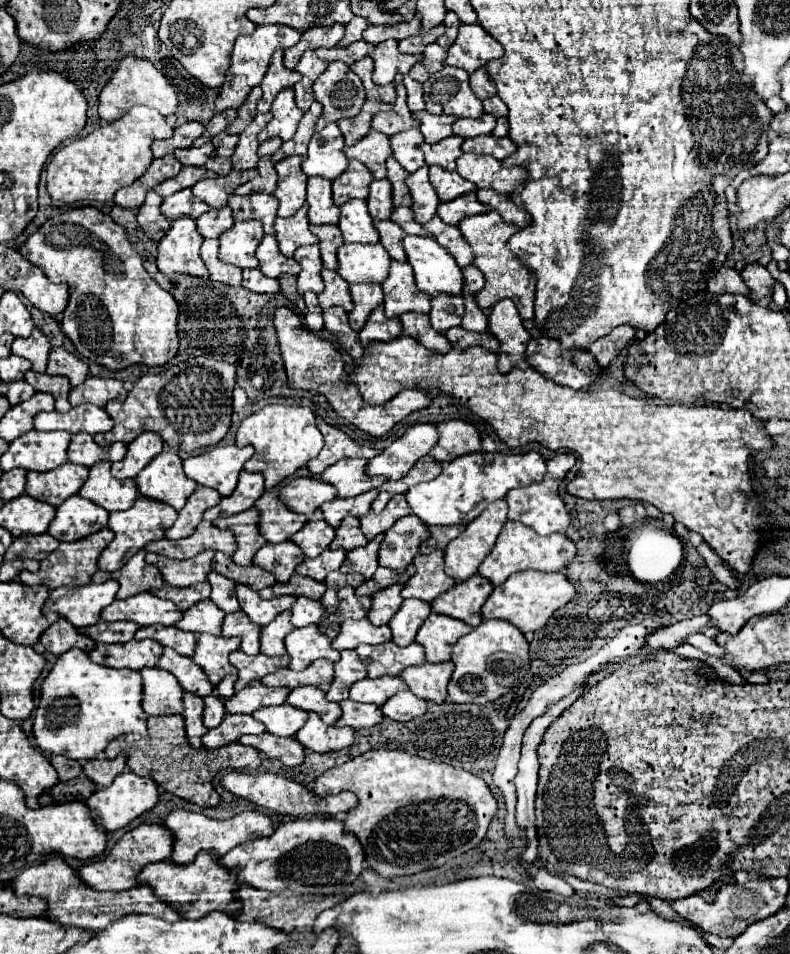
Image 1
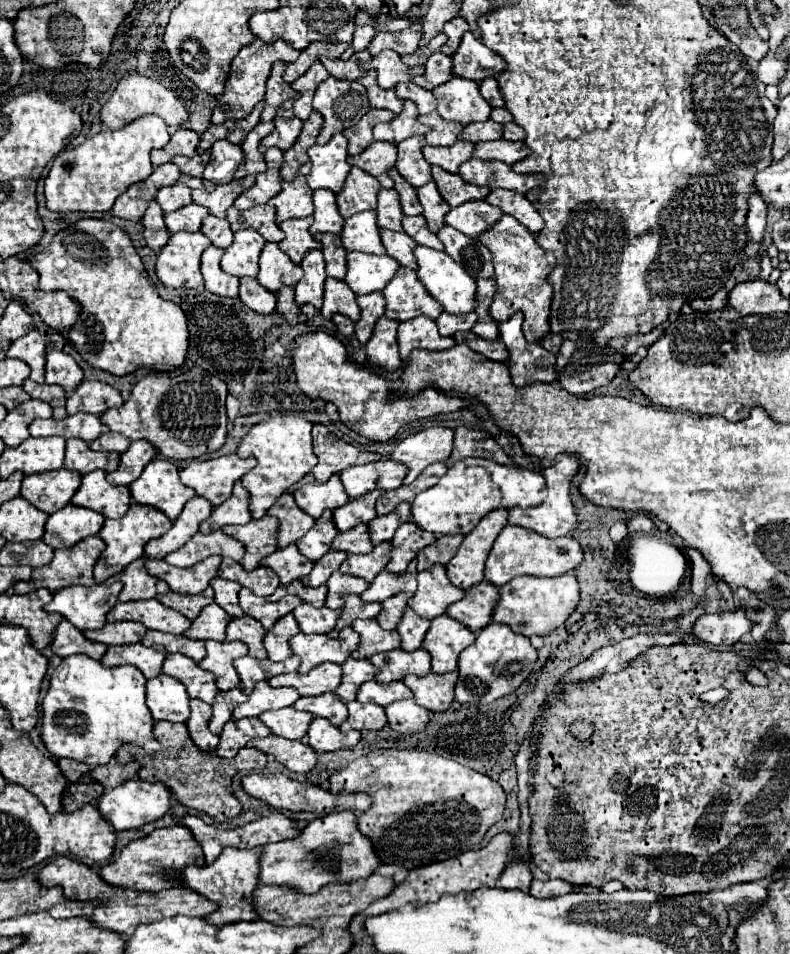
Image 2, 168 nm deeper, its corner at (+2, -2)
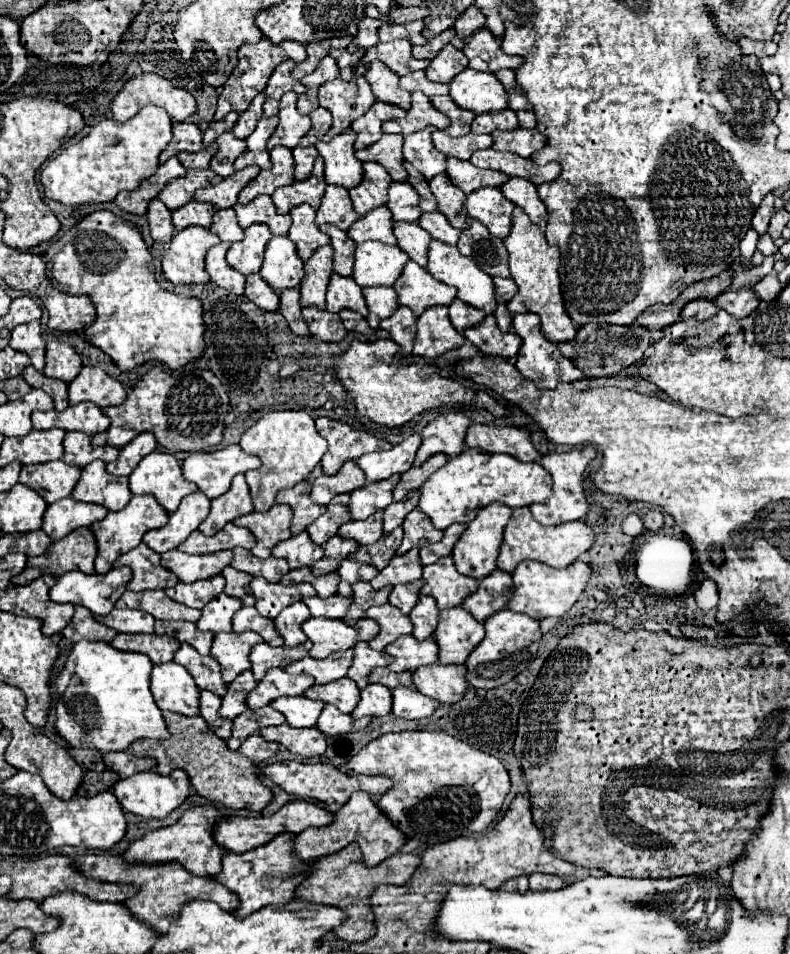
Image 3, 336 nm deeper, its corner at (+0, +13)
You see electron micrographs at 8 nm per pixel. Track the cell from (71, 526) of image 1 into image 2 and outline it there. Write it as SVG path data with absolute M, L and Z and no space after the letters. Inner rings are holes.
M68 503L66 507L48 517L46 533L42 539L52 549L72 547L84 537L96 535L102 529L102 525L104 525L104 515L100 515L98 511Z

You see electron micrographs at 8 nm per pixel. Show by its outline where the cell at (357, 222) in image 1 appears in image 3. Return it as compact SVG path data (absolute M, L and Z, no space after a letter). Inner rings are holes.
M386 206L374 208L374 212L368 212L368 216L358 218L358 222L350 228L348 236L362 244L366 240L378 240L382 244L396 244L396 236L392 232L392 216Z

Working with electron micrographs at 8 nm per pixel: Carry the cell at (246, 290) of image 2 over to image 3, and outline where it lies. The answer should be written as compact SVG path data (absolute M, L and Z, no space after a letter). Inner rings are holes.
M260 274L246 276L246 296L266 312L276 312L280 306L278 294L260 278Z

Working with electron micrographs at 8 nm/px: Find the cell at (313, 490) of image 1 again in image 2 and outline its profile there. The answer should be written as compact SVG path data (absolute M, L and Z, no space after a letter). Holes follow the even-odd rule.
M332 475L326 483L308 483L294 491L296 505L300 505L310 517L318 519L324 509L336 509L348 503L348 495L344 495L344 487L340 487L338 475Z

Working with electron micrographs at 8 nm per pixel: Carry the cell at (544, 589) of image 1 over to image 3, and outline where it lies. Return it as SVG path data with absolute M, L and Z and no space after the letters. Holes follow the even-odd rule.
M576 560L574 564L570 564L568 568L550 568L546 564L540 562L522 562L514 572L514 594L508 602L508 608L514 612L522 612L528 614L534 620L542 620L548 616L556 616L562 618L580 598L580 594L584 592L584 586L590 580L590 566L582 560Z

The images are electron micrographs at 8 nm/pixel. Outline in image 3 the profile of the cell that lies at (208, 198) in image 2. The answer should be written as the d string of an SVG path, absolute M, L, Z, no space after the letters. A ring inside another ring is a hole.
M248 166L244 170L238 170L232 176L224 178L214 188L202 188L202 190L198 190L194 194L194 198L200 200L200 202L210 202L216 208L232 208L236 204L236 198L240 194L240 190L250 180L254 180L258 176L258 172L260 172L260 168L254 168L254 166Z

